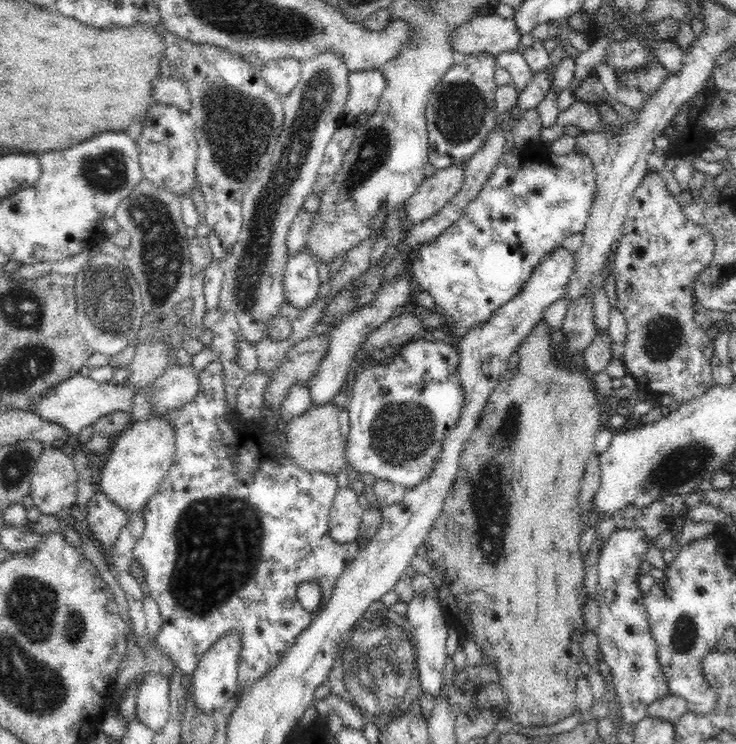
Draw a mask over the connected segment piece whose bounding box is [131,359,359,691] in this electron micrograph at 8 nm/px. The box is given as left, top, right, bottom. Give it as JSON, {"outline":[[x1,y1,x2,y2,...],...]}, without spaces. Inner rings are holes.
{"outline":[[216,359,199,371,199,391,196,396,188,401,184,406,177,409,170,409,164,412,163,418,173,422,175,432,175,455,172,464,162,479,160,491,150,500,143,508,143,517,145,520,142,536,133,544,132,549,133,560,139,562,141,569,144,571,145,580,149,586,151,597,158,603,163,623,160,631,155,635,155,645,177,666,184,676,189,677,195,671,198,661,212,648,212,644,216,644,216,640,220,640,220,636,224,636,226,632,237,632,241,640,241,651,238,659,238,684,237,687,242,691,250,689,260,677,264,677,270,669,274,668,289,647,296,642,297,636,312,622,313,618,325,604,328,604,329,596,332,596,333,588,336,580,347,564,354,558,359,551,359,544,338,543,330,536,328,531,328,518,331,511,334,497,339,492,338,482,335,475,326,473,311,473,298,465,292,463,292,457,286,453,282,440,282,446,274,449,272,443,264,440,264,432,262,426,254,426,246,421,240,420,237,414,232,413,228,403,226,403,226,389,224,389,224,369,222,362],[252,436,254,436,254,444,260,448,258,452,252,452],[313,580,320,585,322,589,322,600,320,606,314,610,306,610,296,597,296,590,300,582,308,582]]}

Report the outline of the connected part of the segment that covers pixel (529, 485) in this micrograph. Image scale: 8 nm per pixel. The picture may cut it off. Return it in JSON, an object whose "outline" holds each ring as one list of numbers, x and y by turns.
{"outline":[[542,318,517,350,519,363,515,369,516,372,512,373,508,370,496,384,496,388,492,390,479,416,477,426,472,430,468,440,464,442,459,458,459,471,452,484,451,492,444,501,442,512,430,527,426,540,423,542,426,546,423,556,430,566,436,568,444,576,443,583,453,594,460,614,464,614,460,616,462,628,466,630,468,636,472,636,475,647,482,651,483,664,498,670,500,675,498,683,502,685,508,701,508,712,504,718,521,727,552,726,578,711,577,681,583,673,578,665,583,658,580,644,587,631,582,613,584,603,587,601,587,593,584,587,584,560,580,553,580,535,584,533,584,524,578,499,582,476,590,456,595,452,596,433,603,426,600,423,600,405,596,401,593,381,587,378,587,374,579,372,576,368,568,368,565,364,556,361,552,349,551,331,555,329,548,326]]}

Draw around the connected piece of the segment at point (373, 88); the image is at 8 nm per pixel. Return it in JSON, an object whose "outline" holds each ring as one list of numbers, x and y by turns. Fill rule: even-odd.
{"outline":[[379,69,350,73,348,80,350,92,342,112,342,125,354,123,363,112,373,113,386,86]]}

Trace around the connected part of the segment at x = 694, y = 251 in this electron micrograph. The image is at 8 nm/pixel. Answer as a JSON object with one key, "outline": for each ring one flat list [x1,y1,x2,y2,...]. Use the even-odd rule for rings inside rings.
{"outline":[[649,171,641,180,634,190,621,239,616,243,613,275,616,280,616,307,624,315,628,329,621,357,626,374,635,378,638,389,653,395,670,394,674,401,685,403,702,396,715,385,711,373,713,366,710,365,710,358,715,354,714,340,706,336,706,323,695,313,692,298,698,276,713,260,716,242,707,229,686,218,683,207,674,197,660,171]]}

